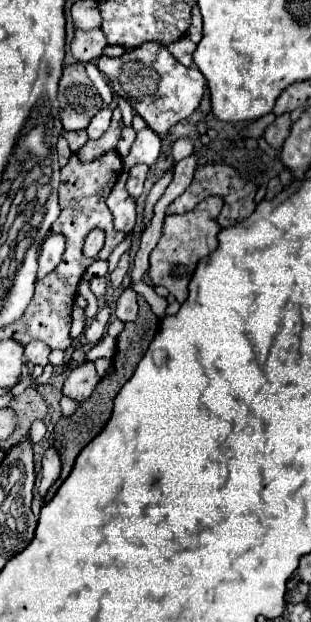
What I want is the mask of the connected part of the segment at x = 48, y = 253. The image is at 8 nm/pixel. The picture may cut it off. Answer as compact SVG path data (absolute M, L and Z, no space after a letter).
M49 233L41 245L41 251L39 251L37 279L45 277L47 273L51 273L59 265L63 251L65 251L65 237L61 233Z

